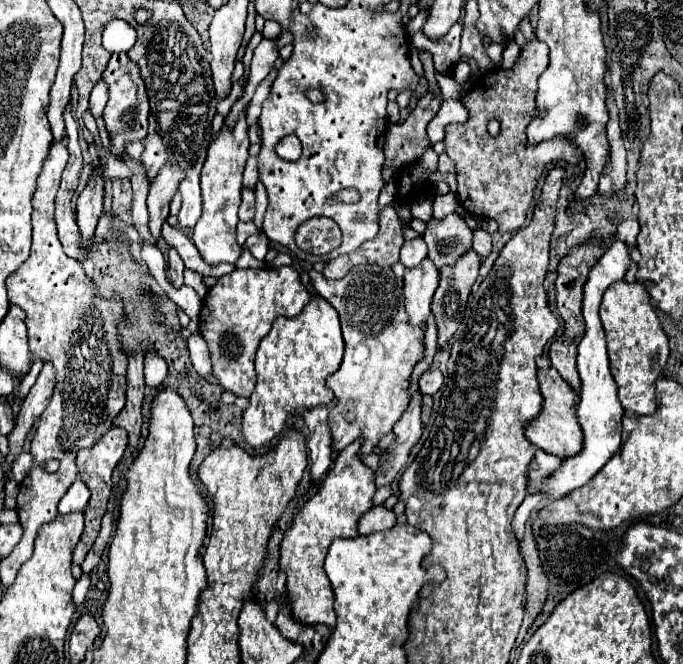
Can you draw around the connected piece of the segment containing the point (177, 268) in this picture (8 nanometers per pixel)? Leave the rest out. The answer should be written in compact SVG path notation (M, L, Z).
M170 247L170 253L168 253L168 275L170 275L170 281L174 287L182 287L182 273L184 273L184 261L182 257L178 255L178 251L174 247Z

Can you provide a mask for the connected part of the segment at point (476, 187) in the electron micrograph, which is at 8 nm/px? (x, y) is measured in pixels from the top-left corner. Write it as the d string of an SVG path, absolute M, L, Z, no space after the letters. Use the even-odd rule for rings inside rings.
M538 39L530 41L522 47L512 69L492 69L484 73L472 91L462 99L470 111L470 119L462 125L452 123L446 127L446 155L456 163L460 205L468 213L494 219L500 233L516 233L522 229L534 199L534 189L548 163L566 161L576 165L582 161L582 151L572 147L565 137L555 137L534 146L527 145L526 125L536 113L536 85L546 67L548 47ZM490 119L496 119L502 125L496 137L486 129Z

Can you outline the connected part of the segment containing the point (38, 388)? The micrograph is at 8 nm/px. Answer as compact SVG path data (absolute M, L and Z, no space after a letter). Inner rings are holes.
M46 361L34 387L30 389L28 397L22 401L22 409L18 413L14 431L8 435L8 441L10 441L10 453L6 455L8 467L10 467L12 459L22 451L22 445L24 445L24 439L26 439L30 427L42 415L42 411L48 407L52 391L54 391L54 383L56 383L56 369L52 367L52 361Z

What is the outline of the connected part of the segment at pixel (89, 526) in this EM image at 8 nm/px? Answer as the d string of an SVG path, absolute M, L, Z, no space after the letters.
M112 427L106 435L102 435L102 439L100 439L94 447L90 447L90 449L80 449L80 451L78 451L76 465L78 465L78 469L80 469L80 479L88 485L92 497L90 497L88 507L84 509L84 517L86 517L84 537L80 539L80 543L78 543L76 549L74 549L74 563L76 563L76 565L82 563L82 559L86 557L86 553L90 551L92 543L94 543L96 537L98 537L100 519L102 519L104 513L106 513L106 505L108 505L108 499L110 499L110 493L112 493L112 471L114 471L114 467L118 465L118 461L122 459L126 445L128 445L128 431L124 431L124 429L120 429L120 427Z

